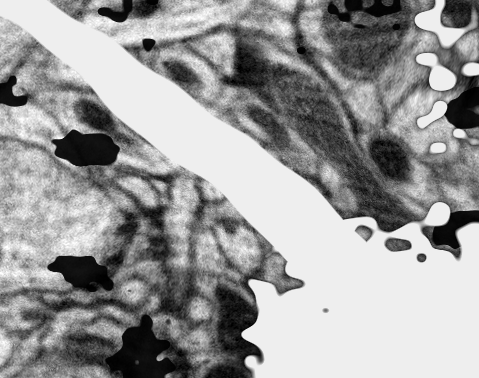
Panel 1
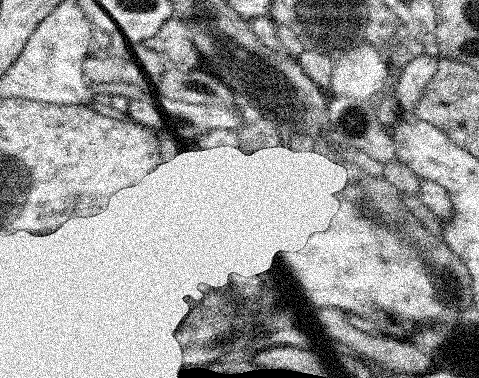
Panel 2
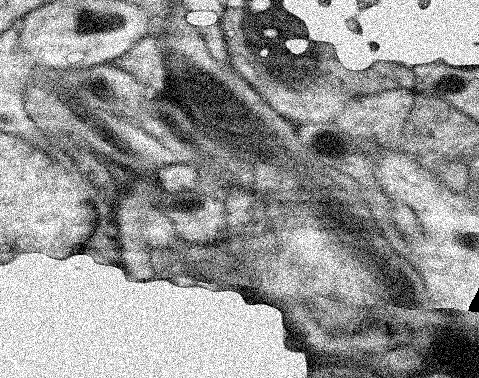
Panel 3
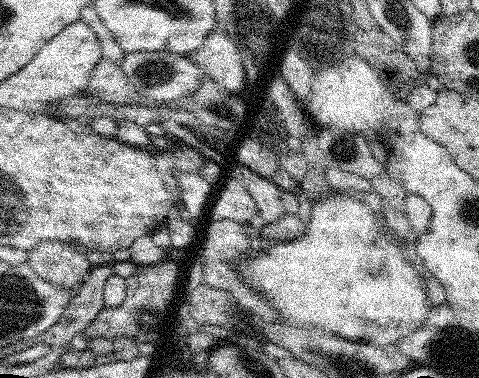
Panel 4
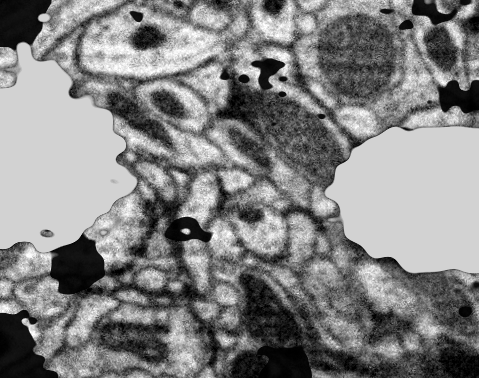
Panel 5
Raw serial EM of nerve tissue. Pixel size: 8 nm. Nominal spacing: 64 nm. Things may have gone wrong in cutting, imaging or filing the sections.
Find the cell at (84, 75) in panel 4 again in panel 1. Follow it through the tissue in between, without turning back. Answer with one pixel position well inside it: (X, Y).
(9, 114)

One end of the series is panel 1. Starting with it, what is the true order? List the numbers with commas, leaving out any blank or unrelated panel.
1, 5, 3, 2, 4

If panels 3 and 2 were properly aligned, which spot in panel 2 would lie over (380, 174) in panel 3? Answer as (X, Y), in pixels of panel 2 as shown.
(410, 156)

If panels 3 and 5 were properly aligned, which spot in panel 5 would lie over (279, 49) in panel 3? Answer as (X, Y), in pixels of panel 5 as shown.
(354, 66)

